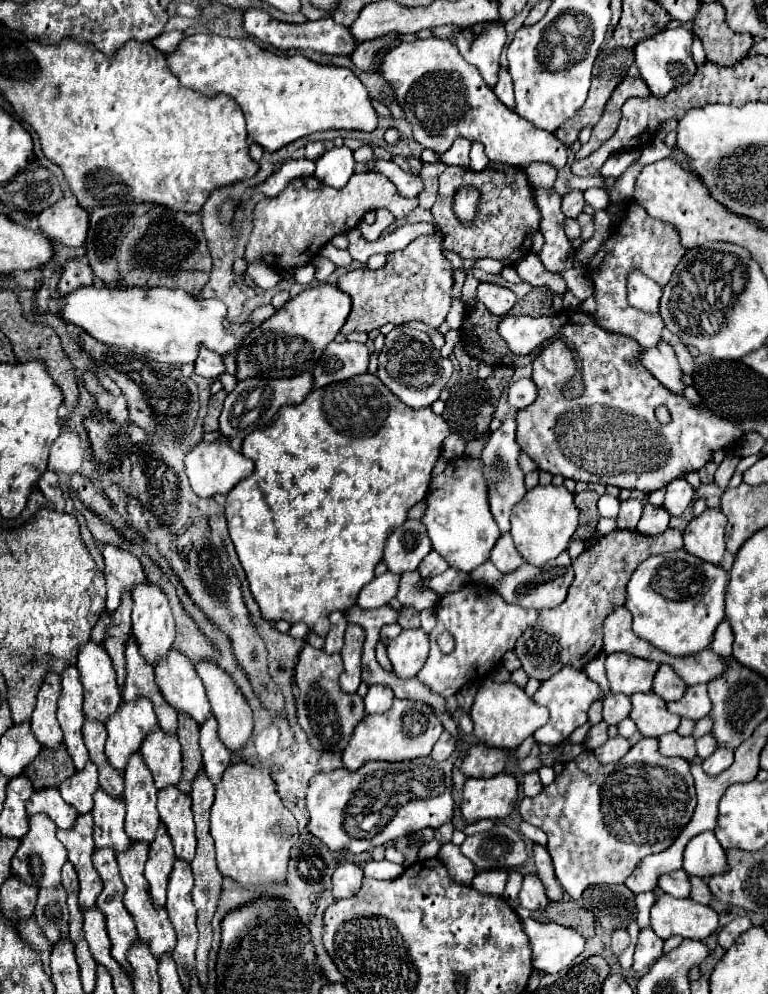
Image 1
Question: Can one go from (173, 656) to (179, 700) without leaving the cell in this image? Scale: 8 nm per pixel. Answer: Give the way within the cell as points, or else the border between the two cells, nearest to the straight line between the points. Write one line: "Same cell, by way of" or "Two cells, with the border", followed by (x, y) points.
Same cell, by way of (180, 688), (185, 699)

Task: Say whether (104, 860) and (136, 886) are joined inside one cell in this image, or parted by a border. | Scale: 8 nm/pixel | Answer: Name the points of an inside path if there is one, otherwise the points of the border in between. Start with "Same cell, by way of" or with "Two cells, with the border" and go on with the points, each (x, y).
Two cells, with the border (116, 854), (121, 879), (126, 887), (124, 906), (134, 919), (138, 940)

